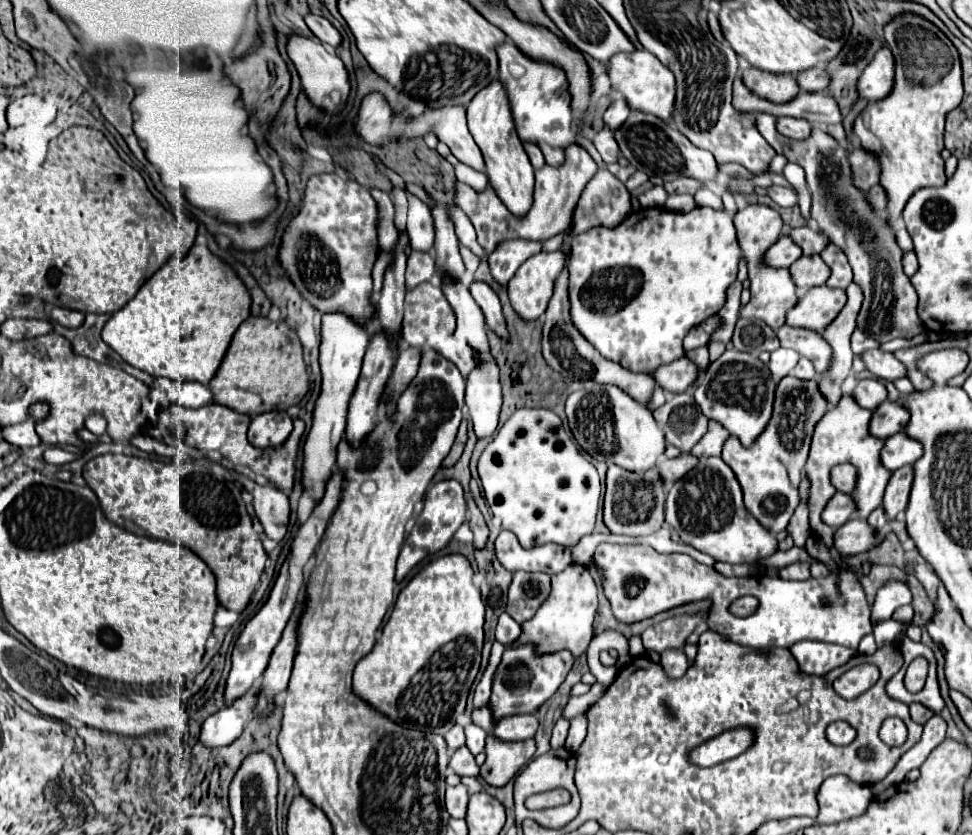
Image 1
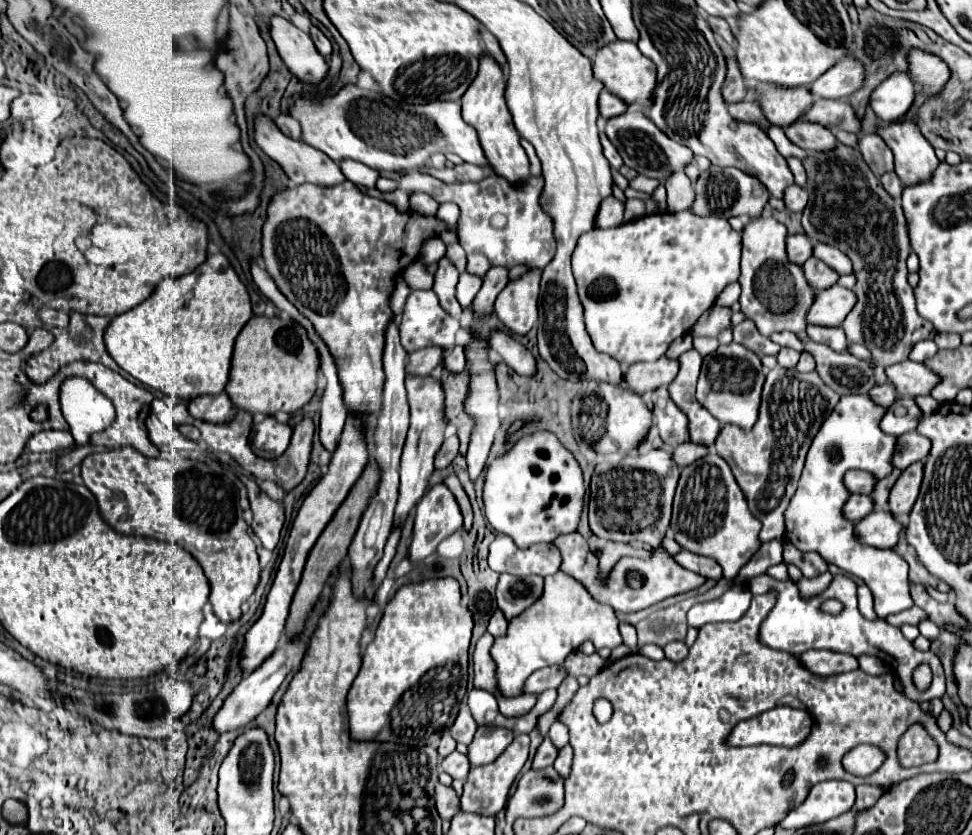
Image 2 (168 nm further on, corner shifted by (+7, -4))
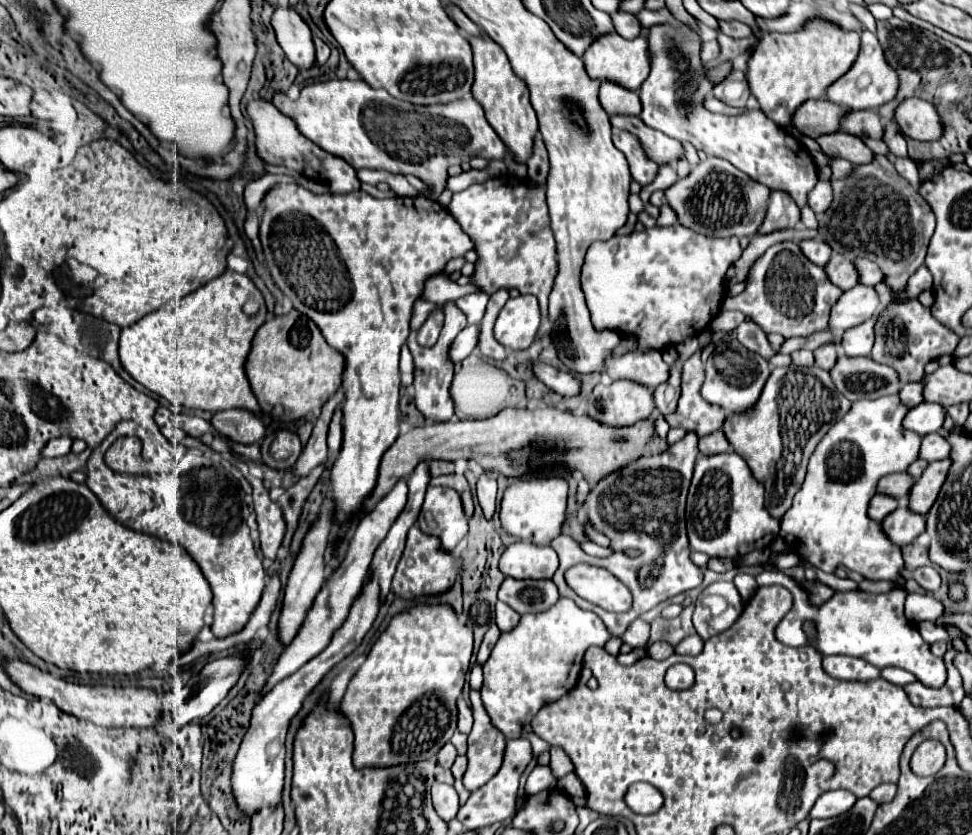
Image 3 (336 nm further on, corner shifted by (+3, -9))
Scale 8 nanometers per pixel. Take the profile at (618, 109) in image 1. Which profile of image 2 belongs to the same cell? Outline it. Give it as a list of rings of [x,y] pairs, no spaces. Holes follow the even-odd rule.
[[[606,89],[600,93],[598,105],[600,105],[600,115],[602,115],[604,119],[616,117],[616,115],[620,115],[620,113],[624,113],[624,111],[628,109],[628,105],[626,105],[620,97],[612,97],[612,93],[606,91]]]

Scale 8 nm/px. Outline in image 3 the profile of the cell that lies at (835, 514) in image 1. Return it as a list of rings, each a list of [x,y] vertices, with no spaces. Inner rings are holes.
[[[876,494],[870,502],[870,508],[868,508],[868,516],[874,518],[874,520],[884,520],[892,510],[896,510],[898,502],[896,498],[892,496],[884,496],[884,494]]]

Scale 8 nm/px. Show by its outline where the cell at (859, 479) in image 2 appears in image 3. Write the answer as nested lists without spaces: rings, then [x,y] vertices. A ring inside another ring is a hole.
[[[906,472],[900,474],[888,474],[878,482],[878,492],[894,496],[900,500],[900,504],[908,504],[908,494],[912,488],[912,478]]]

